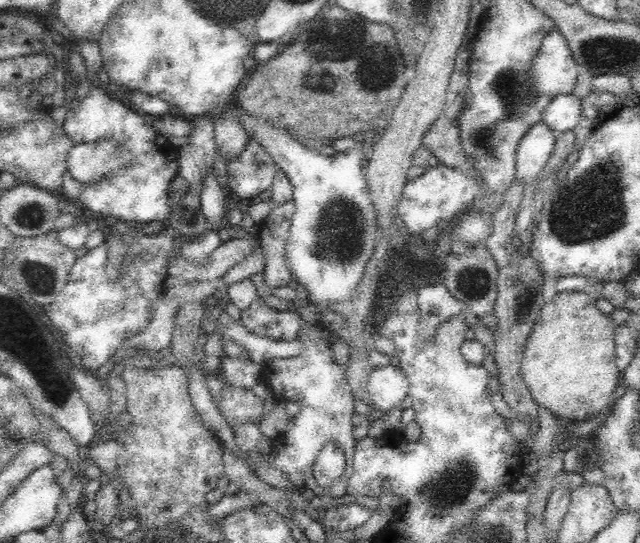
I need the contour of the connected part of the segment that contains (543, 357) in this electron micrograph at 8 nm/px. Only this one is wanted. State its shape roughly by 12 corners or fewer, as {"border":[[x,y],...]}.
{"border":[[559,292],[526,340],[538,407],[582,423],[621,383],[597,294]]}

